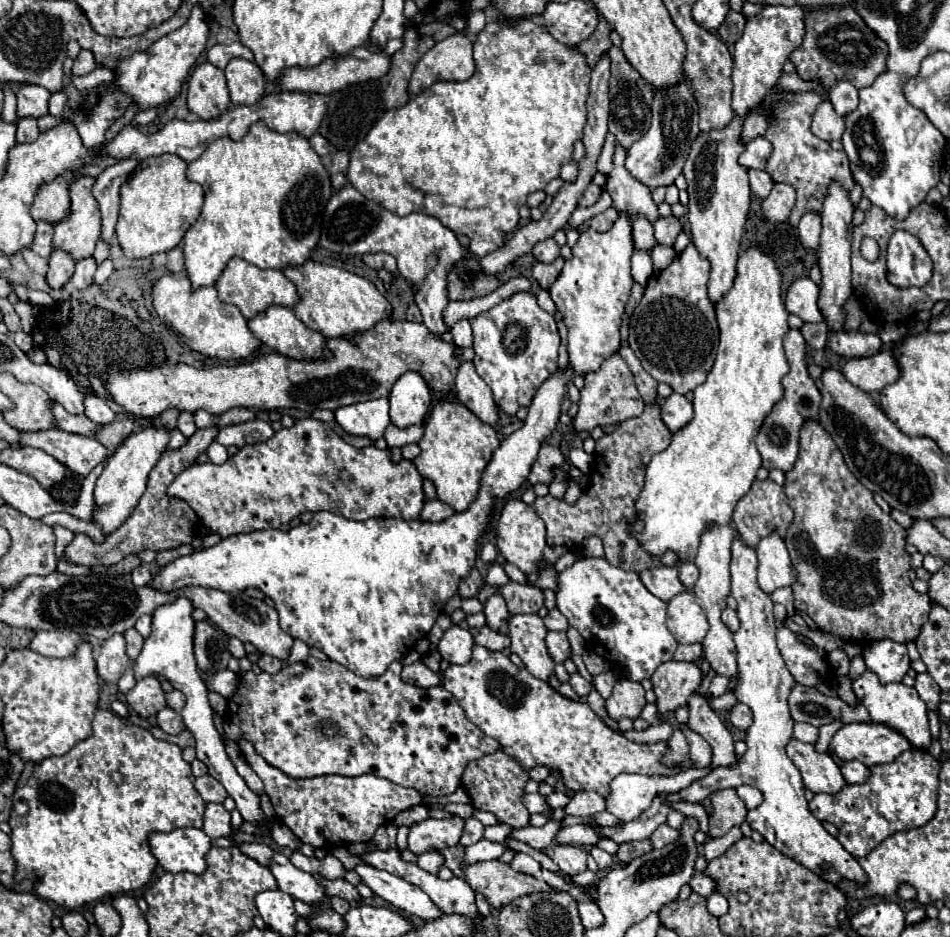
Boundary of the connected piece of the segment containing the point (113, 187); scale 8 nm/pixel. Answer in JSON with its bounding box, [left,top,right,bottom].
[91,159,137,243]

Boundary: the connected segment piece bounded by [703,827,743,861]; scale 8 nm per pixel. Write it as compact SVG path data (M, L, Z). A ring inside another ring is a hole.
M733 827L727 835L723 835L723 837L717 837L717 839L707 839L705 841L705 859L707 861L713 861L715 857L719 857L719 855L723 855L735 841L739 841L741 839L741 829L739 827Z

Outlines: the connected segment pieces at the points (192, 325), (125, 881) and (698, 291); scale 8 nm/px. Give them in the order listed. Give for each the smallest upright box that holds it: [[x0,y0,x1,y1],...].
[[153,275,261,361],[9,709,205,909],[629,243,719,393]]

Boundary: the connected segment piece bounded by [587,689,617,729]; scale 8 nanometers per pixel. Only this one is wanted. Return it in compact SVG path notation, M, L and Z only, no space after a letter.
M593 689L591 693L589 693L589 697L587 697L587 703L589 703L589 707L605 721L605 725L607 727L611 727L611 729L617 729L617 723L605 713L605 701L603 701L603 697L597 693L597 689Z

